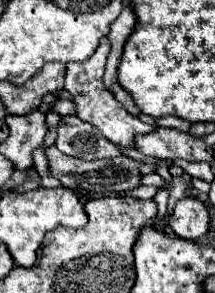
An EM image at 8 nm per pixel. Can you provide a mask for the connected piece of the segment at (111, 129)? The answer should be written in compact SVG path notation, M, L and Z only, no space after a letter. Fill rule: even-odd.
M103 37L99 47L95 49L95 55L91 55L91 59L87 59L87 63L69 63L67 65L67 75L65 75L65 89L73 97L77 117L95 125L117 147L133 147L133 135L149 133L155 127L143 123L139 117L135 117L127 109L123 109L123 105L105 89L103 73L105 73L105 61L107 61L109 49L111 49L111 43L109 43L107 37Z

